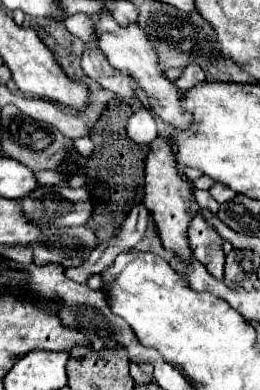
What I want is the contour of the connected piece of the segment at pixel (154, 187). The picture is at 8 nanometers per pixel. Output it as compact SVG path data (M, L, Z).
M157 138L151 144L147 164L145 164L145 200L143 204L149 208L149 212L155 218L159 236L163 240L163 246L167 250L177 252L181 258L191 258L191 250L187 244L187 226L191 218L197 214L199 204L195 202L191 194L191 186L181 178L177 166L175 166L175 156L173 156L173 146L169 144L169 138Z

